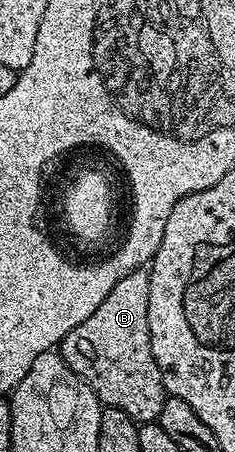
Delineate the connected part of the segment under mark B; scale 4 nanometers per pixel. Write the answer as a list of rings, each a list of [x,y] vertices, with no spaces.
[[[145,268],[124,275],[108,299],[80,327],[72,327],[60,346],[64,363],[92,387],[103,406],[124,411],[136,423],[157,422],[168,396],[160,367],[156,367],[152,355],[148,331],[149,286],[150,274]]]

